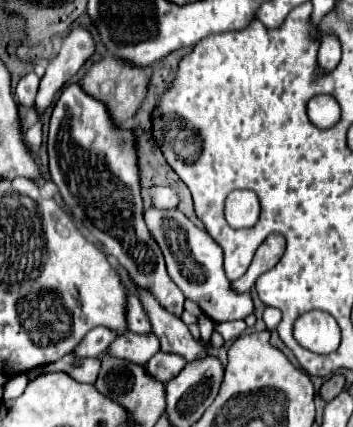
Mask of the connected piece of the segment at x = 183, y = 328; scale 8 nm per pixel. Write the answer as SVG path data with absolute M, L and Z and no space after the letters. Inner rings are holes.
M139 289L139 291L141 291L141 303L151 319L153 333L157 335L163 353L181 355L185 361L195 361L195 357L207 355L203 343L193 339L187 325L179 317L159 307L157 301L149 293L145 293L145 289Z

